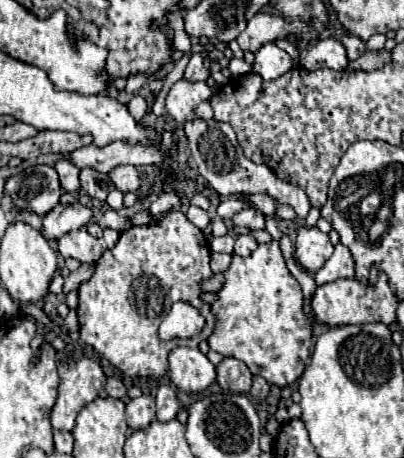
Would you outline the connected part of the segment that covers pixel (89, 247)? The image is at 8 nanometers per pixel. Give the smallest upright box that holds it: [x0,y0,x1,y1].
[59,227,119,263]

